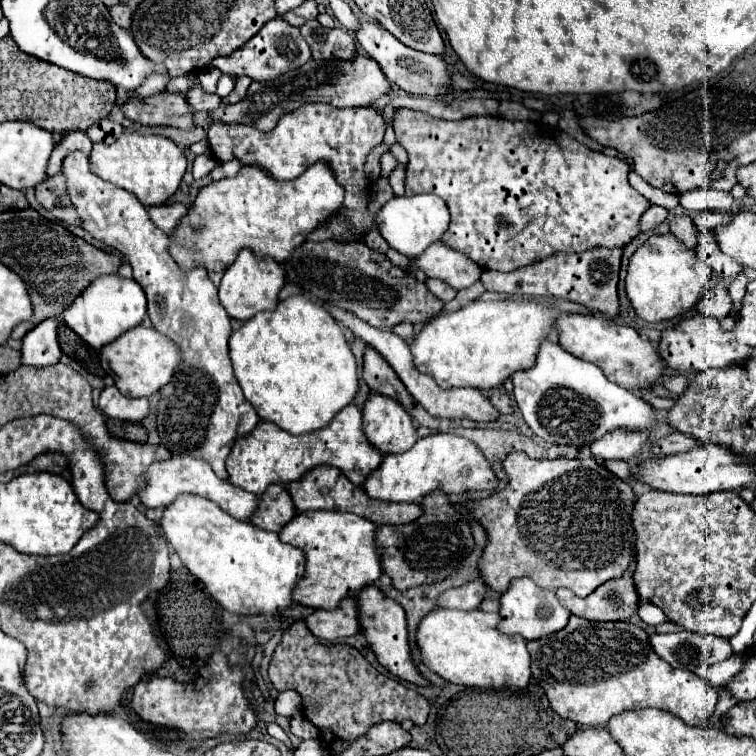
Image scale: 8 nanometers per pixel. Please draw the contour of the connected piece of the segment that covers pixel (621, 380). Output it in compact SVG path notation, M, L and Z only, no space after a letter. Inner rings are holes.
M561 314L555 322L559 344L573 356L593 362L603 370L603 374L627 388L627 390L639 390L639 388L651 388L653 382L657 382L663 374L663 360L659 352L651 346L649 340L643 340L633 328L613 322L611 318L605 318L601 314Z

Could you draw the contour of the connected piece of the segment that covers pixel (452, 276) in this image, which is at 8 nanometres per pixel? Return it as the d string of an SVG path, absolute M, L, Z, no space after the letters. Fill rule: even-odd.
M433 242L421 256L417 256L415 264L427 274L427 278L439 278L455 290L469 288L481 276L481 268L471 258L443 242Z

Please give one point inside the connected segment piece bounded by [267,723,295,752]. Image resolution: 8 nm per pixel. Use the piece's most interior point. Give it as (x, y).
(273, 729)

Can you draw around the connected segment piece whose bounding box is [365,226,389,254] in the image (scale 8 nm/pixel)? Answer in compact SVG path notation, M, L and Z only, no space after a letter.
M373 226L373 230L365 236L365 244L367 244L369 248L373 248L373 250L381 252L381 254L387 254L387 250L389 250L389 246L387 246L387 242L381 238L381 234L379 234L377 226Z

